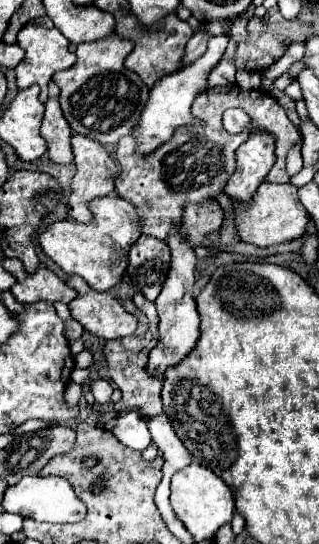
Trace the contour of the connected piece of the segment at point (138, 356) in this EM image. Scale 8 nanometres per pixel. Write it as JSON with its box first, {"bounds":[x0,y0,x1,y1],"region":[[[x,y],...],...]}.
{"bounds":[104,293,162,419],"region":[[[136,293],[132,297],[134,305],[146,315],[148,319],[148,331],[144,333],[144,337],[126,337],[120,341],[106,341],[104,343],[104,357],[108,363],[108,375],[110,379],[118,385],[118,389],[122,391],[122,399],[118,403],[114,403],[114,413],[128,413],[128,411],[136,411],[138,415],[150,419],[162,413],[162,399],[160,399],[160,389],[162,389],[162,381],[154,375],[148,373],[148,355],[150,351],[158,345],[158,315],[156,315],[156,307],[152,301],[146,301],[142,293]]]}

